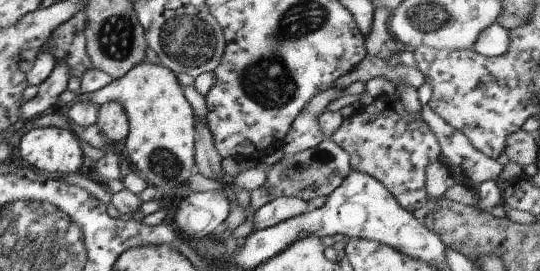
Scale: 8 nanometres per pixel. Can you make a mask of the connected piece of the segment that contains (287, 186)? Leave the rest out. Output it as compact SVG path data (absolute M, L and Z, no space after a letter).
M324 138L314 147L294 155L284 155L284 157L274 163L271 170L266 173L263 185L250 191L248 208L255 213L259 207L282 196L298 197L298 199L302 199L305 202L309 199L314 199L314 197L326 197L338 185L341 185L344 177L350 171L348 155L331 139Z

